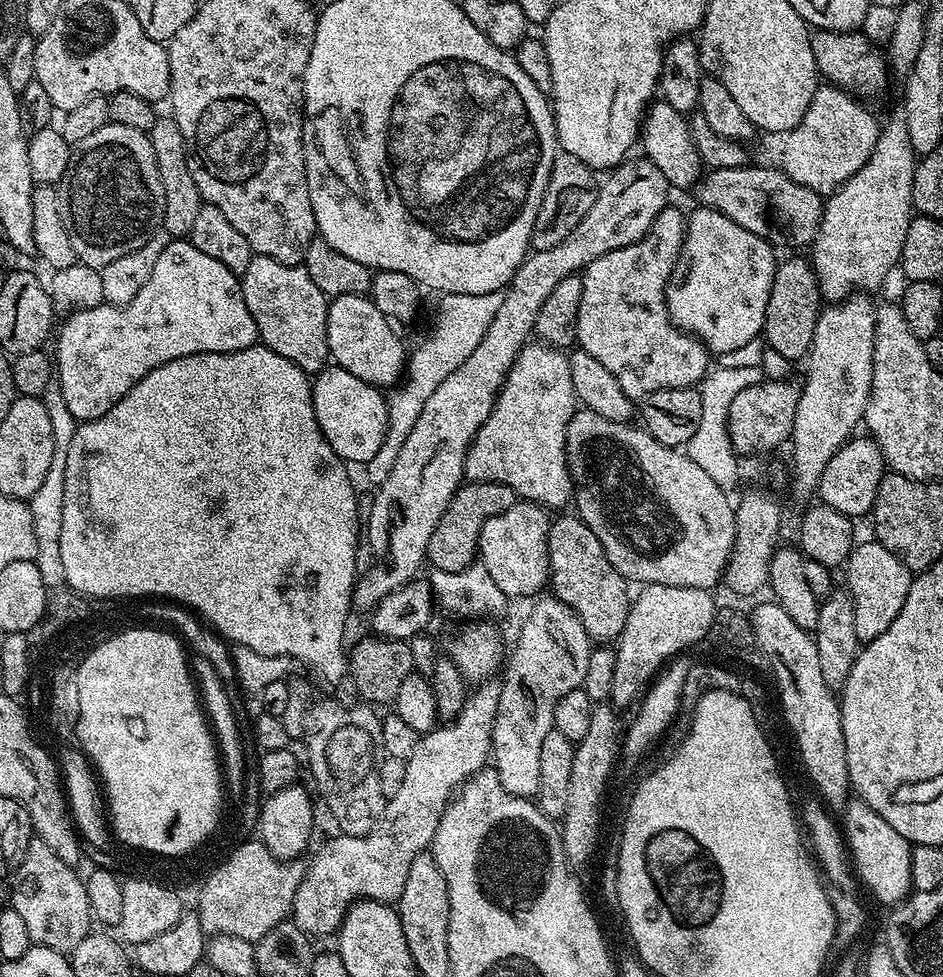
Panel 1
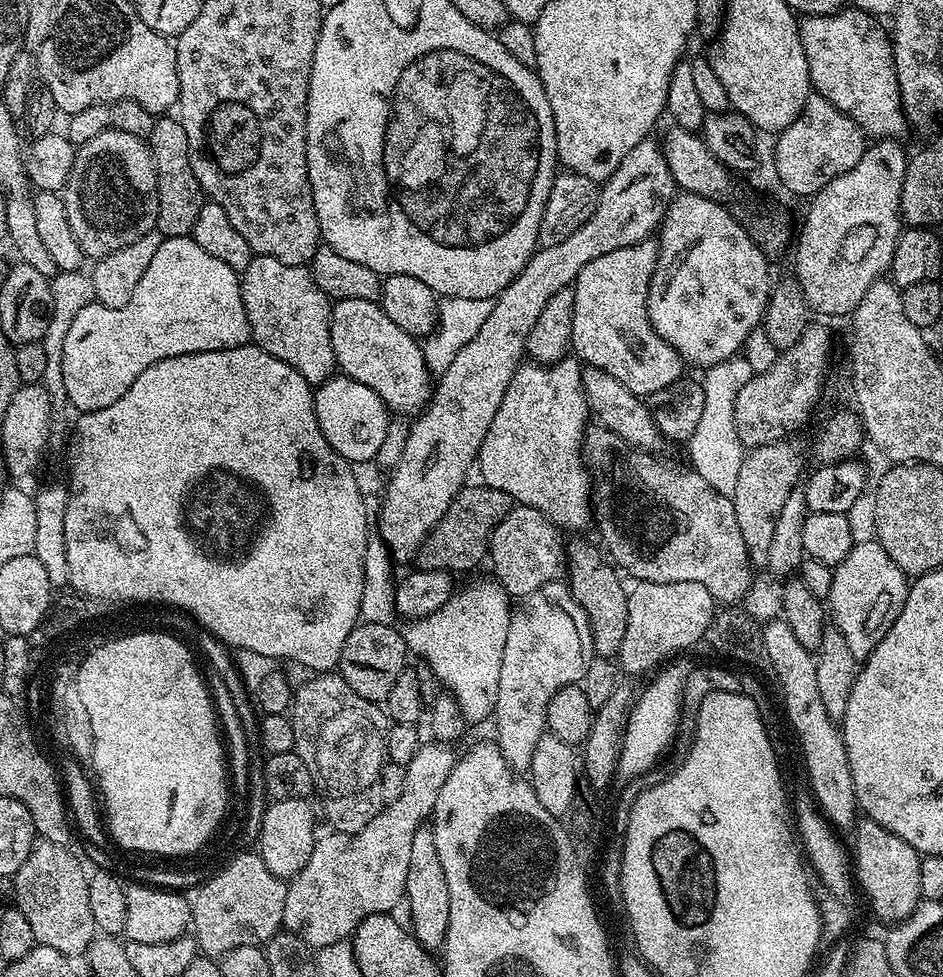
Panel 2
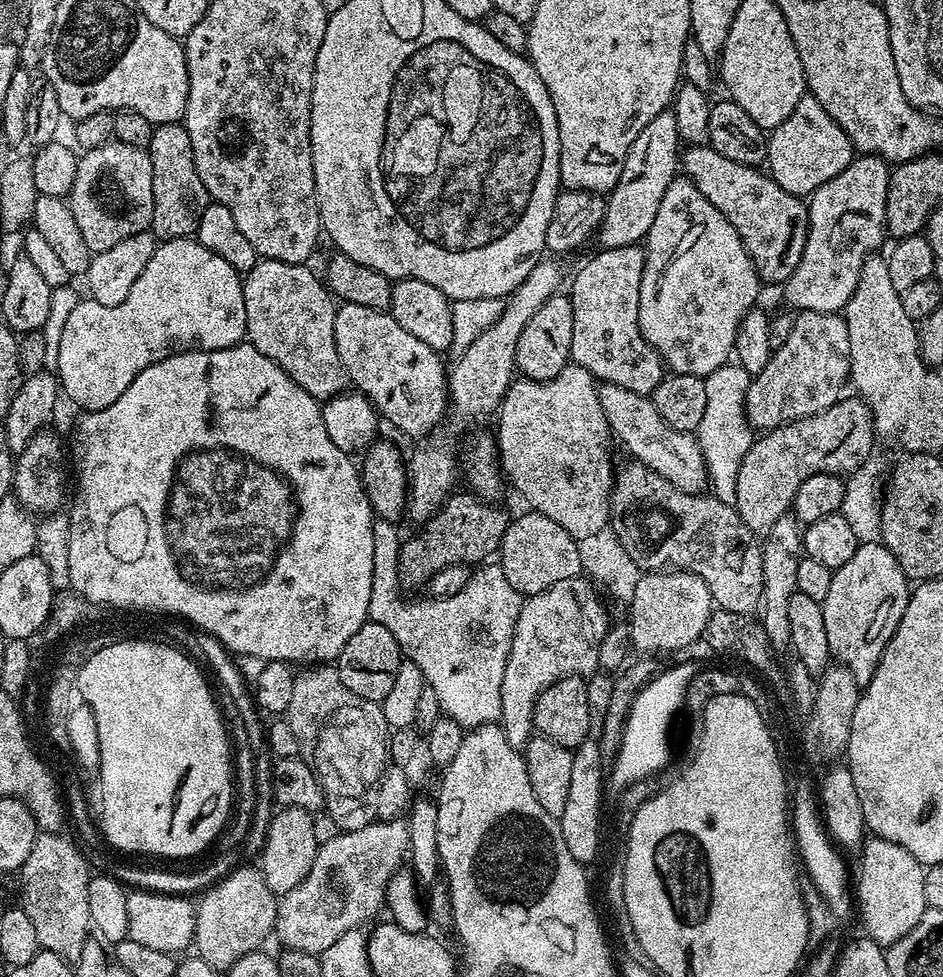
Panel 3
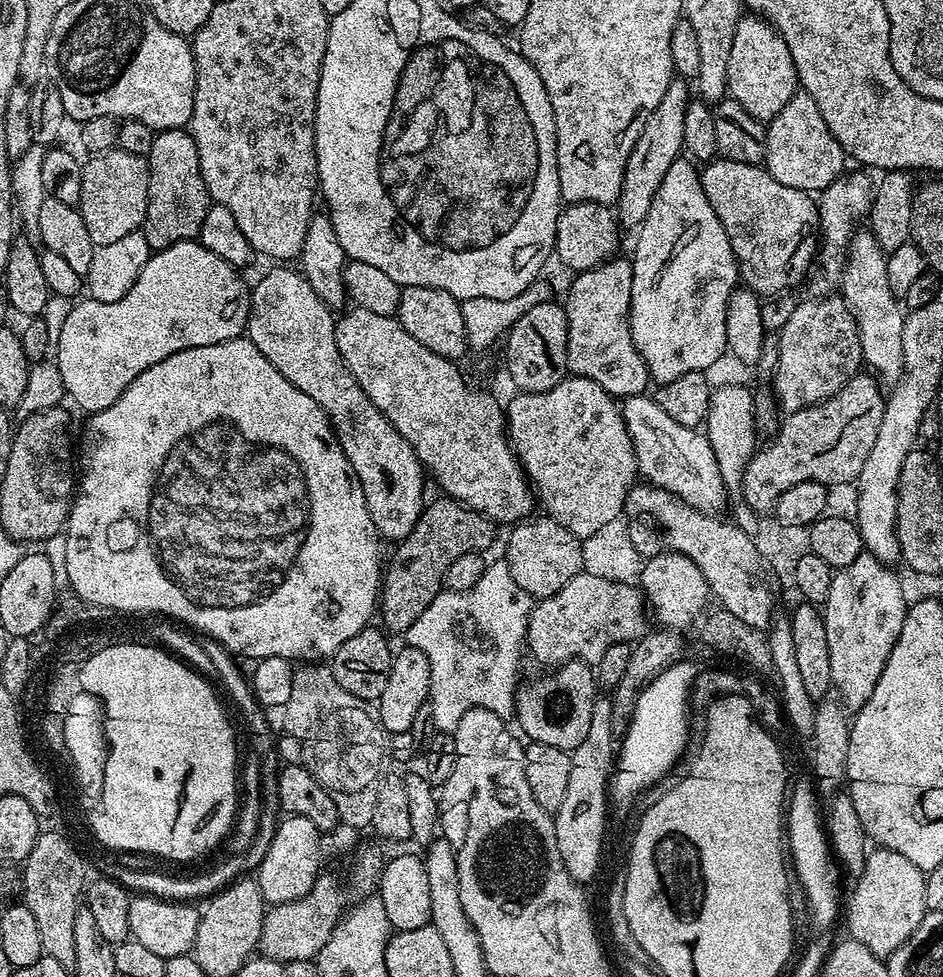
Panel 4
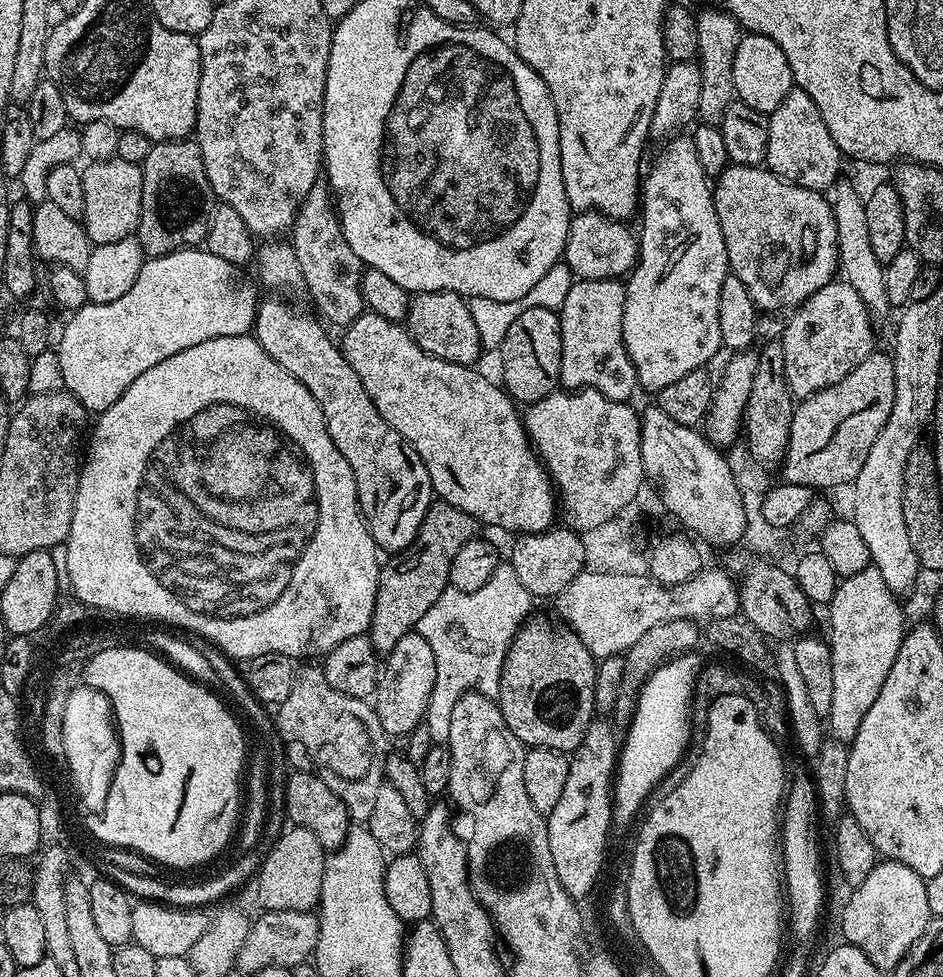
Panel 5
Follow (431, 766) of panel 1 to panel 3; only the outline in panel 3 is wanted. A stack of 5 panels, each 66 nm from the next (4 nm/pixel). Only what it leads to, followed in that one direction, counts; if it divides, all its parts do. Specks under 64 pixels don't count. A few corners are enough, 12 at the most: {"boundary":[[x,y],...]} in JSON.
{"boundary":[[403,819],[335,833],[276,905],[275,939],[312,956],[385,907]]}

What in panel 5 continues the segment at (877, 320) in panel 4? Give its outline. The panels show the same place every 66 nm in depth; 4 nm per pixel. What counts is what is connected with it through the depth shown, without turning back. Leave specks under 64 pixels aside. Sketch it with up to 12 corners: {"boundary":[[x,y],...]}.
{"boundary":[[845,178],[830,196],[839,275],[880,318],[890,308],[862,196]]}

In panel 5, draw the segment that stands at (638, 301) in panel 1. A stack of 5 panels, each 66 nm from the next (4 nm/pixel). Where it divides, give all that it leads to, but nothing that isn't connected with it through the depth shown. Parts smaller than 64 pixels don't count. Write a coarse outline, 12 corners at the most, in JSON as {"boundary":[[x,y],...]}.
{"boundary":[[577,279],[558,310],[565,389],[631,401],[625,285]]}

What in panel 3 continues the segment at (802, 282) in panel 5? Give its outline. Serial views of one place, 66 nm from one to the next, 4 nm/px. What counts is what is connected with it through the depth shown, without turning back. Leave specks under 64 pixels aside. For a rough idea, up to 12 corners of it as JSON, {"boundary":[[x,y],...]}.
{"boundary":[[711,146],[683,175],[738,230],[761,281],[794,274],[808,205]]}

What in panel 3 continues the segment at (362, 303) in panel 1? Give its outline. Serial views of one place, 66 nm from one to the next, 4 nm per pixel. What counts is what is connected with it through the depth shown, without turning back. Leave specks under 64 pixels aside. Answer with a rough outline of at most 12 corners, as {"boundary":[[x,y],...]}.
{"boundary":[[341,303],[334,342],[355,391],[398,431],[449,411],[441,353],[388,312]]}

